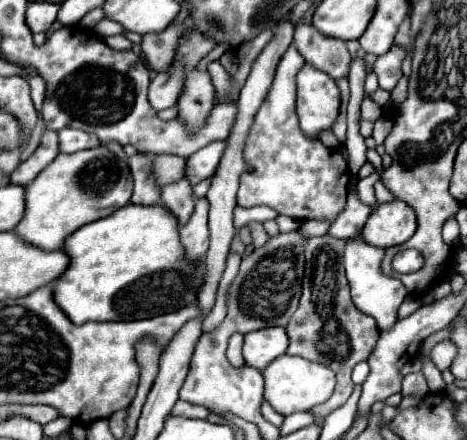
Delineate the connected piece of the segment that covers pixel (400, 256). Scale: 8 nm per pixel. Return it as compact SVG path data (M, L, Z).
M407 249L401 251L393 257L393 269L399 273L411 273L411 271L419 271L423 267L423 255L415 249Z

